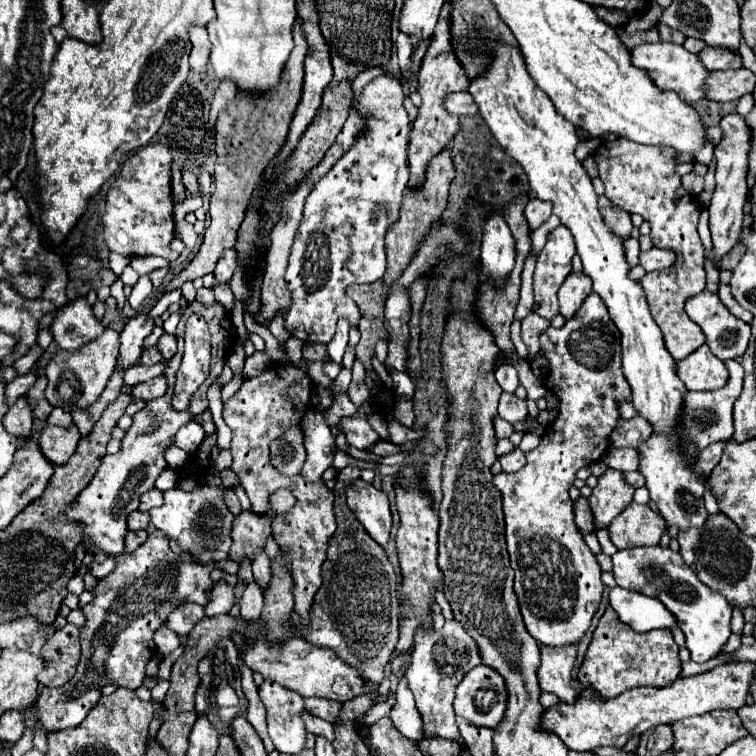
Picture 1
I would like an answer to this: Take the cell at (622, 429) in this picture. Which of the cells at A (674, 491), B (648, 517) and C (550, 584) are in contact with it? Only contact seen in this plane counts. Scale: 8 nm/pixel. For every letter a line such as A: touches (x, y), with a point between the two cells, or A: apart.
A: touches (646, 440)
B: apart
C: touches (611, 432)

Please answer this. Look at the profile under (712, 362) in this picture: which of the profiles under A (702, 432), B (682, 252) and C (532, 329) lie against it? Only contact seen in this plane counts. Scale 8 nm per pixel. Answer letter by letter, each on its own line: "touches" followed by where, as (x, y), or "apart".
A: touches (717, 388)
B: touches (691, 352)
C: apart

